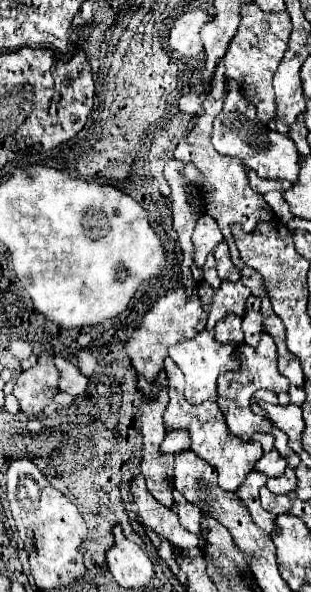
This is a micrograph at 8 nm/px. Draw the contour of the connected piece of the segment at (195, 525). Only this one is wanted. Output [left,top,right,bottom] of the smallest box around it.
[172,490,206,548]

